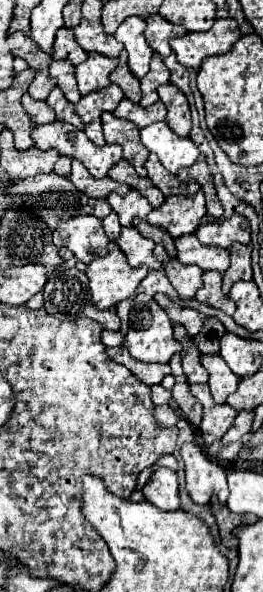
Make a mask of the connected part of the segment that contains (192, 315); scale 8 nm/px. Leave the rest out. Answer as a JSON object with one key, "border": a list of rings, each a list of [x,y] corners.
{"border":[[[157,293],[157,295],[155,295],[155,301],[167,311],[167,315],[171,317],[171,321],[173,321],[173,323],[181,323],[191,337],[201,331],[205,317],[203,317],[199,311],[195,311],[195,309],[191,309],[191,307],[179,307],[177,303],[173,303],[173,301],[171,301],[167,295],[163,295],[163,293]]]}

